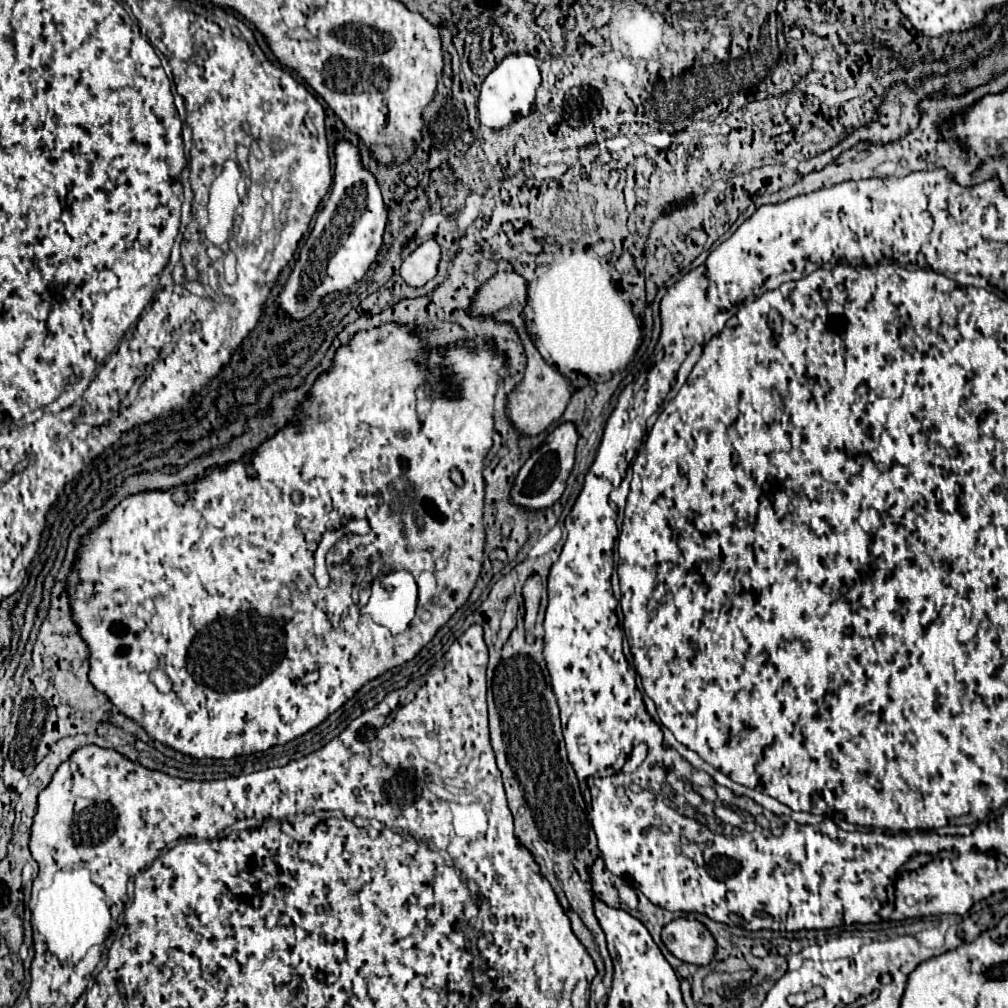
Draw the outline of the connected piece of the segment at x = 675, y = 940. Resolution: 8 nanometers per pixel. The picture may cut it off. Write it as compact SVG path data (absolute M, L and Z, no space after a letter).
M673 919L663 927L661 939L665 947L685 963L705 967L715 955L715 939L711 931L697 919Z

